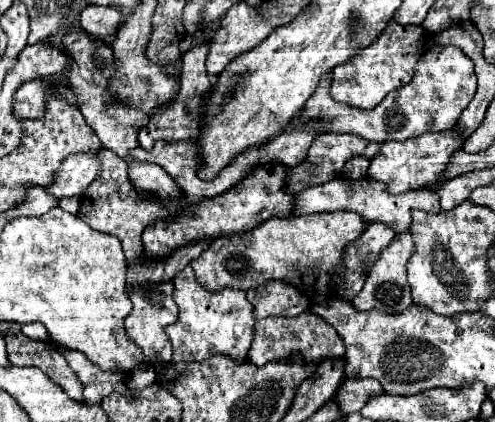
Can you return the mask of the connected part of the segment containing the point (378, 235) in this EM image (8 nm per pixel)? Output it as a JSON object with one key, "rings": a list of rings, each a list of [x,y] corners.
{"rings":[[[363,221],[365,233],[357,237],[357,241],[349,243],[343,253],[343,265],[345,265],[345,277],[341,283],[337,283],[337,295],[345,299],[353,299],[359,289],[363,287],[363,281],[377,261],[381,249],[385,249],[393,235],[393,229],[387,225],[381,225],[381,221],[375,221],[369,225],[369,221]]]}

